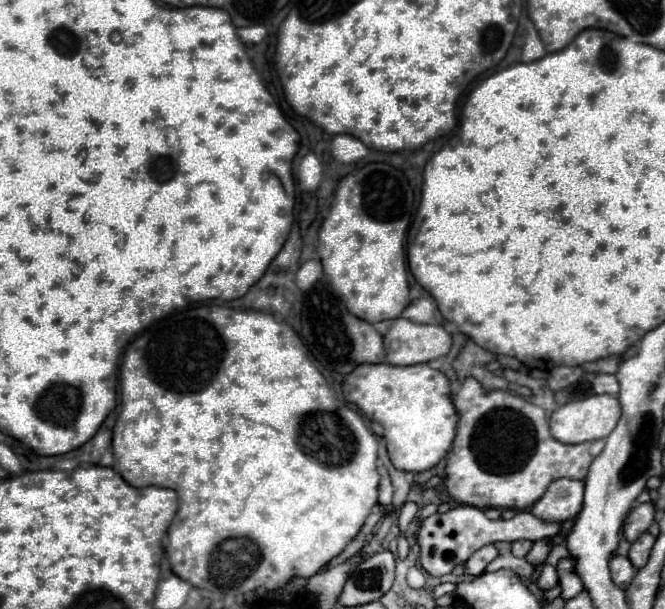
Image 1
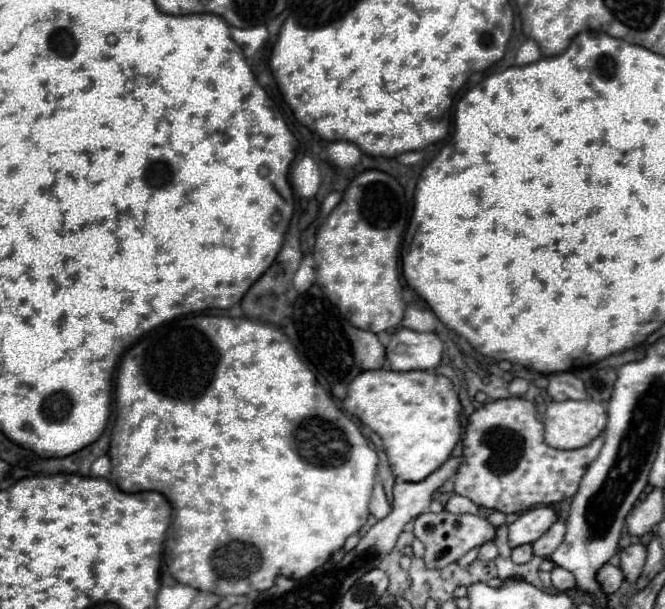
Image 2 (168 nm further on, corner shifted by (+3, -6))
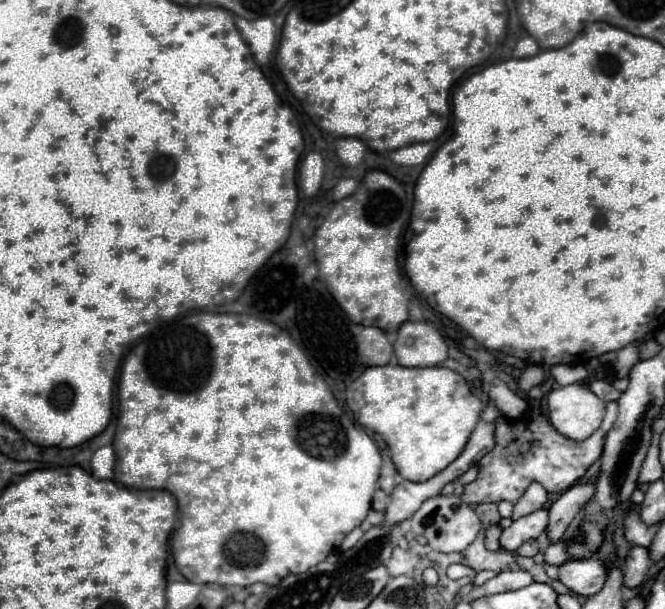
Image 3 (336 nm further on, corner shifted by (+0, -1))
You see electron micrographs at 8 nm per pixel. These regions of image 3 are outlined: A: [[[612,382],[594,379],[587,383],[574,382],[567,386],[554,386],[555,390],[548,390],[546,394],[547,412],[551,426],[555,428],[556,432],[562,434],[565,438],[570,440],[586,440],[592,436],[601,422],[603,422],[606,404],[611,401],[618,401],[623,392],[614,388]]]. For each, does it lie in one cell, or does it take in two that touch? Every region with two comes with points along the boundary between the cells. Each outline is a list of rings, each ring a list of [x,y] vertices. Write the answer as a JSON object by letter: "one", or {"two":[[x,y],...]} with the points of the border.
{"A":{"two":[[586,383],[596,394],[606,403]]}}

